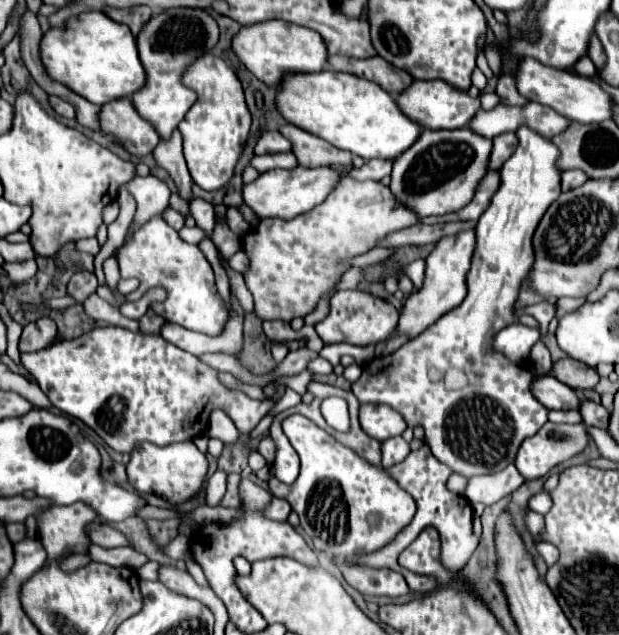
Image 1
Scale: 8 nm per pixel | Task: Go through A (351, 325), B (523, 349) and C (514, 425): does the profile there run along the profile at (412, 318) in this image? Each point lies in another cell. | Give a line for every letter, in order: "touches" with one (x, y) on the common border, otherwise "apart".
A: touches (397, 323)
B: apart
C: touches (465, 293)

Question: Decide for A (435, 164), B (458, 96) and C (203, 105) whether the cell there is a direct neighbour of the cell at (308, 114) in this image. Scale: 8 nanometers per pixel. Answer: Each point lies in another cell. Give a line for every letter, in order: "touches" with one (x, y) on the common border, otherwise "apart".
A: touches (410, 146)
B: touches (406, 114)
C: apart

